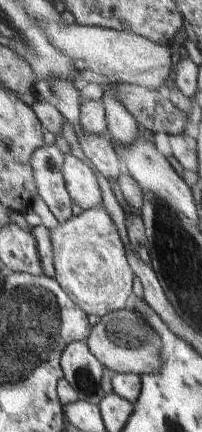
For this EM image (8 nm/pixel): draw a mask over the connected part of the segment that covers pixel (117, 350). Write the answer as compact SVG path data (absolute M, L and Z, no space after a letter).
M134 307L103 316L93 327L92 335L86 342L91 352L103 365L118 374L143 376L144 374L158 374L163 368L161 358L163 339L153 325L149 324L149 321L145 320L145 317Z

